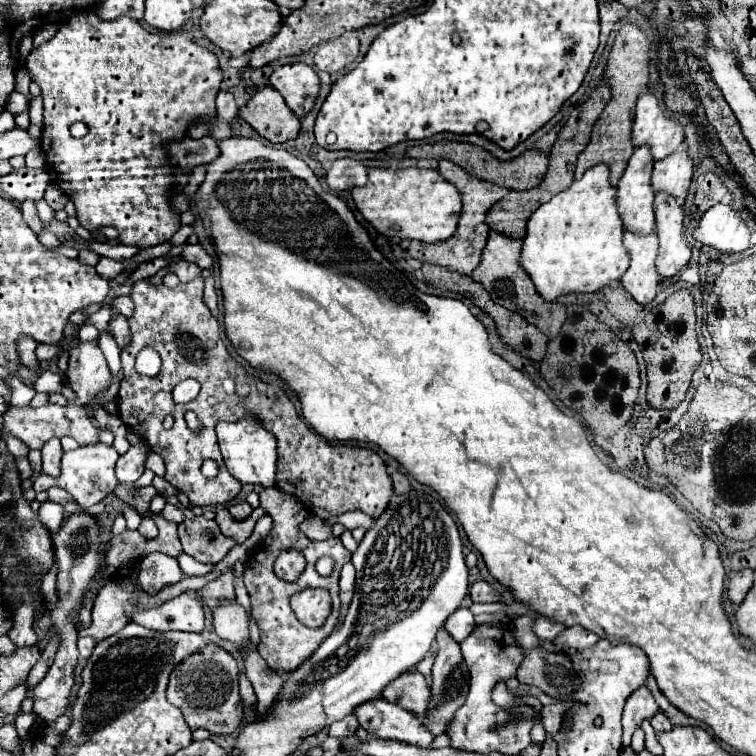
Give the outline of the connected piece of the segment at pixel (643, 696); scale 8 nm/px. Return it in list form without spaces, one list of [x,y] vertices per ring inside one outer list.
[[[646,685],[638,687],[624,705],[624,715],[622,715],[622,727],[624,727],[624,735],[622,735],[622,747],[630,745],[632,733],[636,727],[640,727],[642,719],[650,719],[654,713],[658,711],[656,699],[650,693],[650,689]]]

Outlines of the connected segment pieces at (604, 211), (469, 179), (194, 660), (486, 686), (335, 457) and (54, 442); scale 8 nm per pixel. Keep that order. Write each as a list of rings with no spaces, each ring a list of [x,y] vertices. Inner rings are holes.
[[[600,163],[590,167],[582,179],[542,203],[526,225],[522,245],[522,267],[546,301],[564,293],[592,293],[618,281],[630,263],[630,253],[622,243],[624,223],[616,203],[618,189],[610,185],[610,167]]]
[[[442,159],[440,165],[438,165],[438,171],[440,175],[446,175],[446,181],[454,183],[458,187],[458,191],[462,193],[462,213],[460,213],[460,223],[458,223],[458,229],[456,233],[446,239],[446,241],[436,241],[436,243],[424,243],[424,241],[412,241],[410,247],[408,247],[408,253],[422,261],[422,263],[436,263],[436,265],[442,265],[442,267],[448,267],[450,271],[458,271],[462,275],[472,275],[472,271],[478,267],[480,263],[480,257],[482,257],[482,249],[486,245],[486,239],[488,239],[488,223],[486,223],[486,213],[488,209],[500,201],[510,189],[508,187],[502,187],[502,185],[496,185],[496,183],[488,183],[488,181],[482,181],[470,173],[466,173],[466,169],[462,169],[460,165],[452,163],[452,161],[446,161]]]
[[[210,645],[202,651],[186,657],[170,675],[168,683],[168,701],[178,707],[192,731],[208,729],[210,733],[234,733],[238,723],[242,723],[242,705],[238,695],[238,665],[236,659],[222,647]],[[240,705],[240,721],[238,721]]]
[[[476,625],[472,633],[460,643],[460,649],[470,669],[470,691],[466,703],[456,711],[450,727],[446,729],[446,735],[452,739],[452,747],[484,755],[492,751],[520,755],[522,749],[532,745],[530,733],[536,723],[538,711],[526,705],[514,711],[506,711],[504,707],[498,707],[490,697],[498,681],[508,681],[510,677],[516,677],[518,667],[524,659],[524,651],[516,643],[512,629],[502,625]]]
[[[198,275],[188,283],[180,283],[176,289],[142,279],[134,283],[130,293],[134,303],[134,313],[128,317],[132,339],[130,345],[120,351],[122,381],[116,401],[118,415],[132,429],[132,433],[146,441],[152,451],[164,459],[164,479],[178,491],[186,493],[192,505],[216,505],[234,499],[242,483],[234,479],[224,465],[214,435],[214,423],[218,423],[218,419],[234,421],[242,415],[254,413],[264,421],[264,427],[276,435],[278,458],[275,486],[280,491],[298,497],[304,507],[320,519],[338,517],[346,511],[364,511],[372,519],[378,519],[386,511],[394,493],[392,479],[386,473],[382,457],[370,447],[330,443],[322,435],[316,435],[298,417],[294,403],[282,387],[260,381],[234,361],[220,339],[220,325],[216,317],[202,301],[202,289],[204,277]],[[144,347],[154,347],[162,357],[162,369],[156,377],[140,375],[134,367],[136,355]],[[188,377],[202,385],[200,395],[186,405],[178,405],[172,399],[172,389]],[[186,411],[194,411],[202,421],[200,435],[194,435],[186,427]],[[166,415],[174,417],[174,427],[170,429],[162,427]],[[208,457],[220,465],[220,473],[214,479],[206,479],[200,471],[202,461]]]
[[[50,439],[48,443],[44,443],[42,447],[42,471],[46,475],[58,477],[58,463],[62,457],[62,447],[58,439]]]

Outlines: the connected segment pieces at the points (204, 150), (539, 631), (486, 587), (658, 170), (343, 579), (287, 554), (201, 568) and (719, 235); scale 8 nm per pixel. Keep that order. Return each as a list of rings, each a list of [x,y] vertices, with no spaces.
[[[202,137],[200,141],[178,141],[172,143],[170,147],[170,157],[172,157],[172,165],[178,167],[186,167],[192,169],[196,165],[208,165],[214,159],[218,159],[220,149],[214,137]]]
[[[538,617],[536,623],[534,623],[534,633],[540,637],[540,639],[548,639],[548,641],[554,641],[560,631],[564,631],[564,623],[554,623],[550,621],[548,617]]]
[[[476,581],[470,587],[470,597],[476,603],[494,603],[500,599],[500,593],[488,581]]]
[[[686,147],[654,163],[652,187],[654,191],[670,191],[674,197],[684,199],[692,183],[694,161]]]
[[[346,563],[340,571],[340,591],[348,593],[354,589],[354,565]]]
[[[284,551],[274,563],[276,575],[284,581],[296,579],[302,573],[302,569],[304,569],[304,559],[302,555],[298,555],[298,551]]]
[[[186,553],[178,555],[178,563],[180,563],[182,573],[186,573],[186,575],[206,575],[206,573],[212,571],[212,565],[200,563],[200,561],[196,561],[194,557],[190,557]]]
[[[718,203],[710,207],[694,231],[698,241],[724,253],[746,251],[750,247],[750,235],[752,231],[730,203]]]

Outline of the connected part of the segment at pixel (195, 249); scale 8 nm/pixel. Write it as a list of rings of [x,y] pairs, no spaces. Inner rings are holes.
[[[186,245],[186,249],[182,251],[182,259],[192,261],[202,269],[210,269],[214,265],[214,259],[202,249],[202,245]]]

